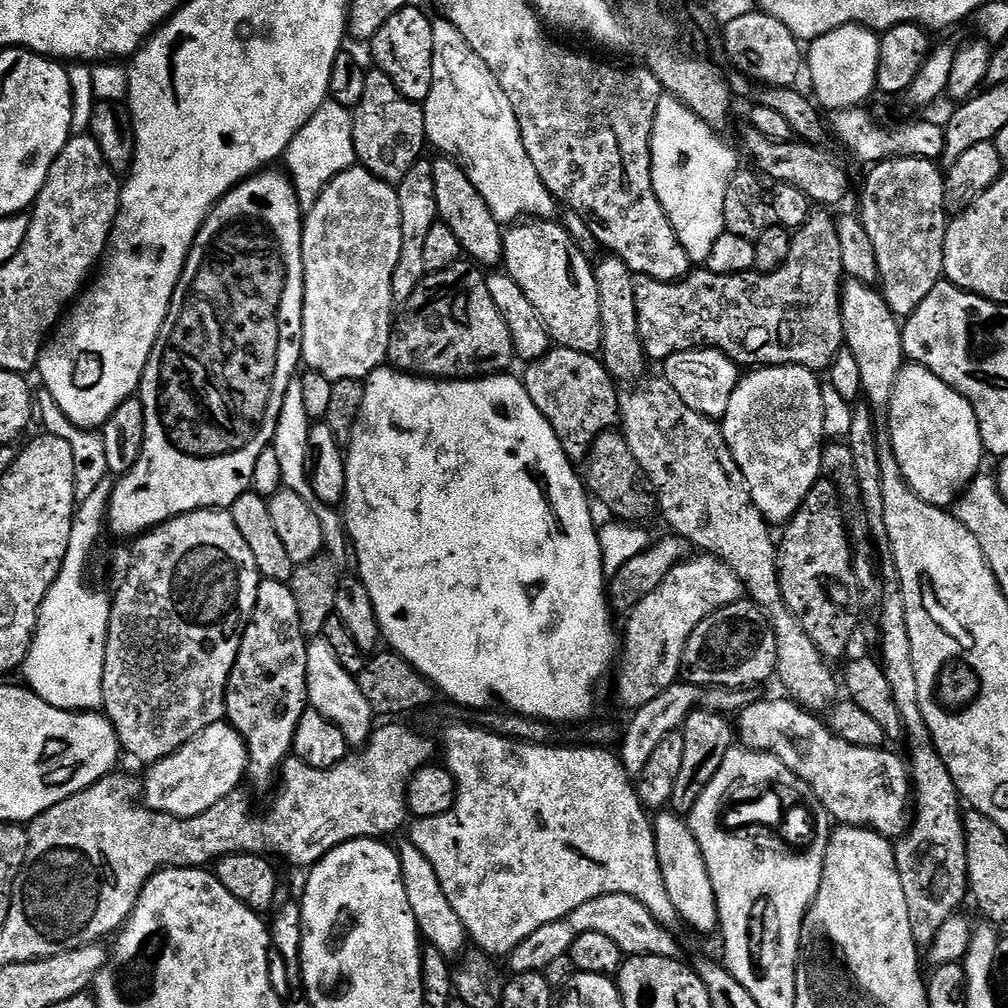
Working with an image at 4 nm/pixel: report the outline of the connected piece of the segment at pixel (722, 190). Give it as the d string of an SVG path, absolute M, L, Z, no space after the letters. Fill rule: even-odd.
M661 95L652 127L652 181L678 242L696 266L708 261L710 250L726 231L726 186L738 171L735 150L720 136L717 129L702 122L676 97Z

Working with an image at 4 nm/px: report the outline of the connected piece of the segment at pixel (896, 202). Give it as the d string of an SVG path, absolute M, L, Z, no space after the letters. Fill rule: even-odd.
M903 154L871 165L867 171L858 217L870 236L877 255L879 291L896 317L907 318L914 314L914 310L918 310L918 306L922 306L930 290L934 290L934 286L941 283L944 276L944 247L950 219L944 208L944 172L935 160L923 160Z

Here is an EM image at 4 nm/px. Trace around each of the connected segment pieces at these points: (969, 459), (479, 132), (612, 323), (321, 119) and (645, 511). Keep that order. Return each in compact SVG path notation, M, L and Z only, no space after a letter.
M909 363L898 374L898 382L894 386L886 415L888 432L892 435L890 447L898 458L900 474L905 482L912 487L914 494L918 494L918 498L930 502L936 508L951 509L964 489L976 479L981 471L980 463L986 460L976 415L968 399L959 396L949 384L942 382L930 370L920 364Z
M433 19L432 29L432 85L430 94L422 101L427 143L460 165L501 226L512 226L525 218L552 220L558 201L542 178L538 178L538 170L534 170L534 162L526 154L510 98L506 98L486 62L470 50L470 42L458 34L449 20Z
M611 254L595 261L598 282L598 304L602 310L602 346L599 355L612 379L617 382L636 382L645 375L650 361L642 346L638 328L638 302L636 301L636 276L622 262L622 258Z
M330 98L325 100L310 118L310 122L306 122L306 126L302 126L298 134L294 134L282 160L283 163L288 163L286 172L296 187L296 196L300 200L301 209L312 208L331 180L357 163L352 112L338 106L338 102Z
M619 431L604 432L596 439L592 451L588 454L586 467L587 491L595 499L597 496L613 512L611 515L617 521L644 522L642 520L657 515L658 505L652 484L642 466L638 466L638 458L634 458L630 446Z

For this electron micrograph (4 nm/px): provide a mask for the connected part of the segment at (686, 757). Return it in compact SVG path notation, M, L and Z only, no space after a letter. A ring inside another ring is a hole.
M697 708L686 718L683 726L686 750L682 753L682 771L674 781L674 794L670 805L671 811L678 816L691 817L694 806L698 806L698 798L702 798L702 790L714 782L714 774L718 774L718 766L722 766L722 758L734 747L734 724L727 715L709 712L707 708Z

